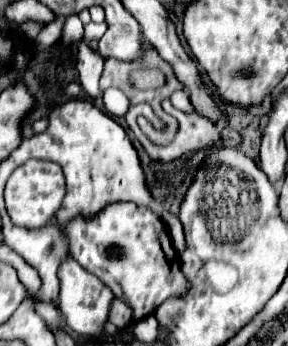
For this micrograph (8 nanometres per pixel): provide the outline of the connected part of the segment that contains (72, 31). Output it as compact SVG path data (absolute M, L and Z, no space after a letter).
M69 16L69 20L65 22L65 32L63 32L63 42L71 44L75 40L83 38L83 22L79 20L79 16Z

